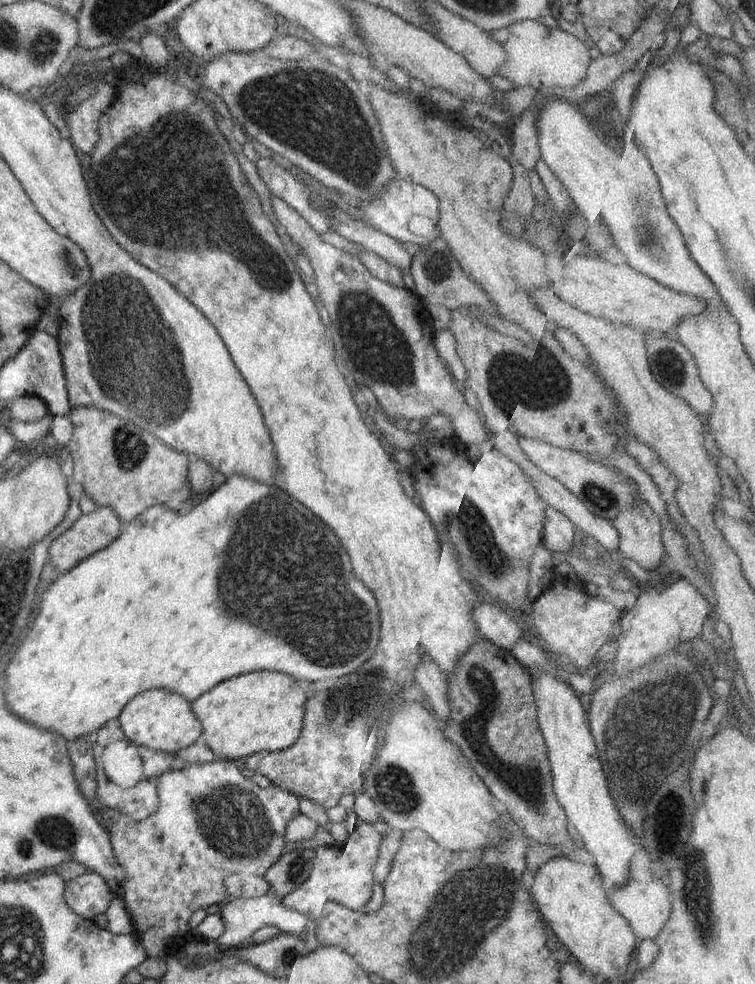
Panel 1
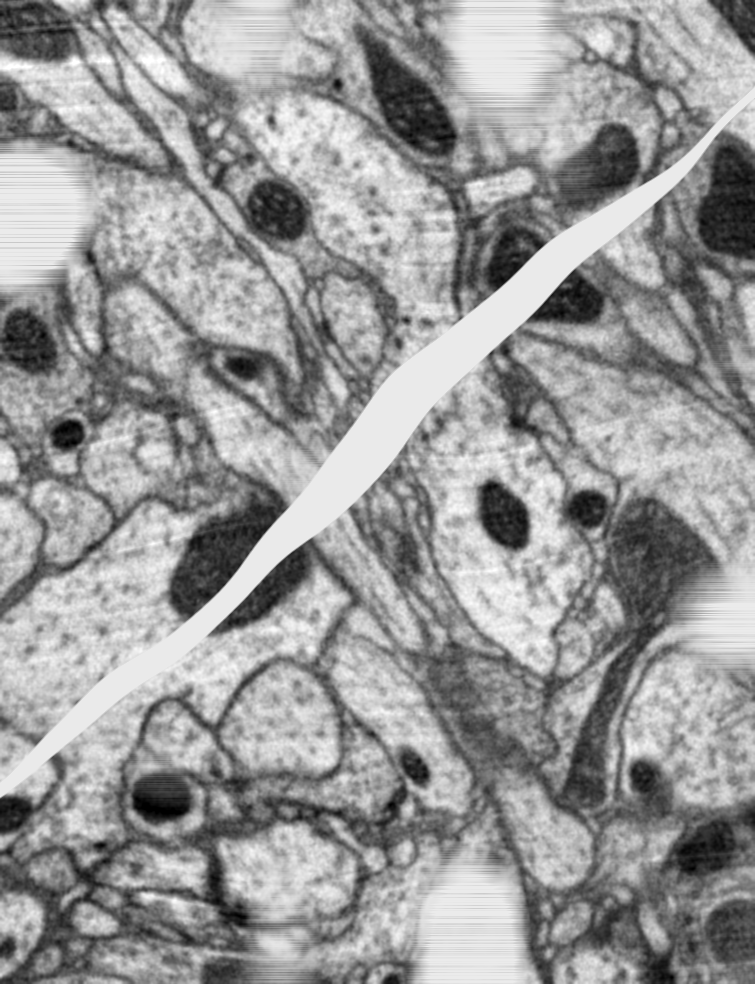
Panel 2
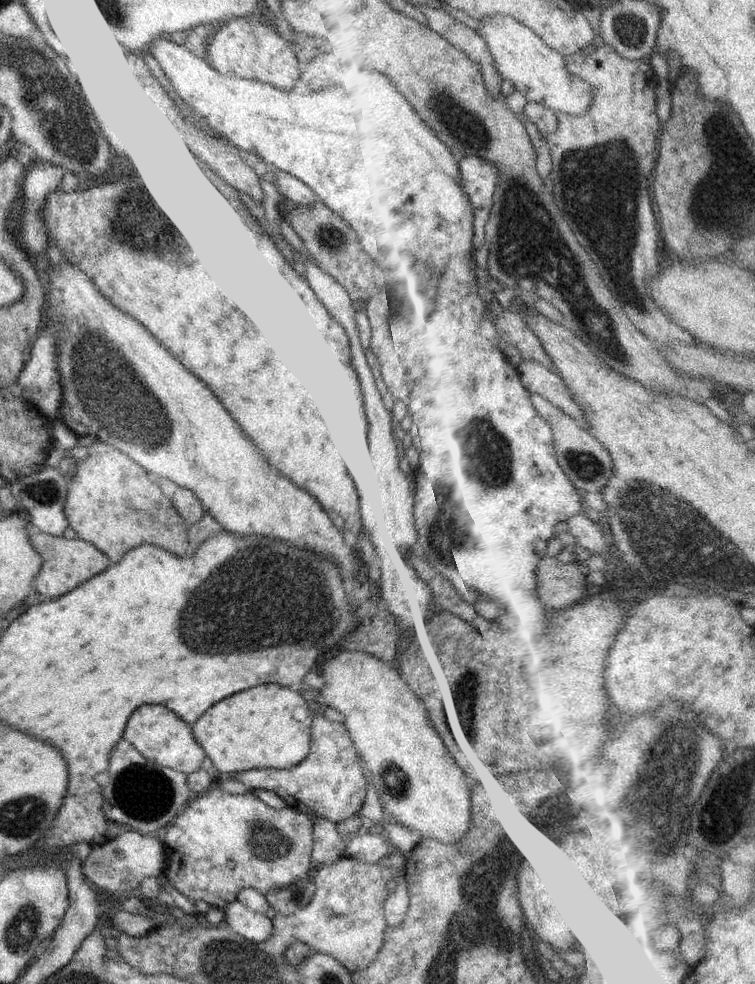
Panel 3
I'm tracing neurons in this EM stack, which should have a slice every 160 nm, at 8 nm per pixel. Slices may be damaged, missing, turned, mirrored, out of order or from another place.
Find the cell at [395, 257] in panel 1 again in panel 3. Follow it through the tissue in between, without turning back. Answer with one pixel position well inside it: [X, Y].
[298, 192]

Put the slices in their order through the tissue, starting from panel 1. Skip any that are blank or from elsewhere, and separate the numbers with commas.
1, 3, 2

